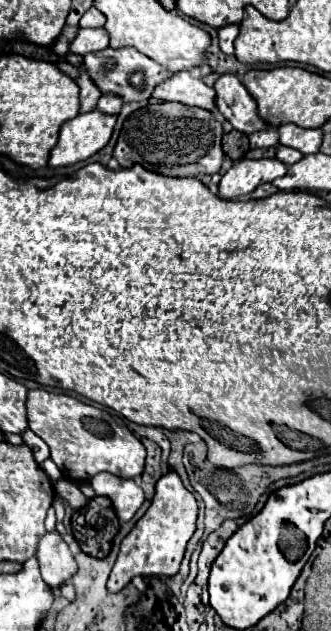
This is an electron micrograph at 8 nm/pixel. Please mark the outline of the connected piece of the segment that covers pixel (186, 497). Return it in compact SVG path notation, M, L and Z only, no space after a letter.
M175 472L165 474L155 486L155 496L153 496L149 510L135 524L129 536L121 542L119 558L113 566L107 588L111 592L119 592L135 576L175 576L179 572L185 546L197 528L195 520L197 520L195 496L183 486L181 478Z

